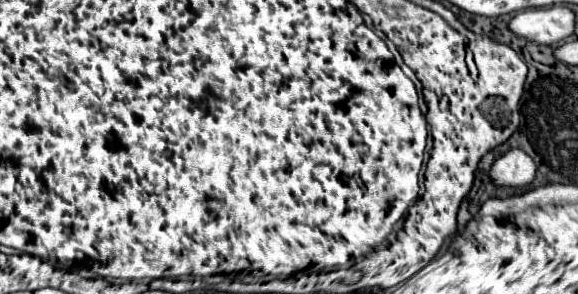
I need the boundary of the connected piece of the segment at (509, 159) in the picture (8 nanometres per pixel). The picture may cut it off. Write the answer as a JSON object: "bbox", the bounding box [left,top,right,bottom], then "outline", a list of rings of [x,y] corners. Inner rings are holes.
{"bbox":[488,148,536,188],"outline":[[[510,148],[502,154],[488,170],[490,182],[496,188],[522,188],[534,180],[536,164],[534,160],[518,148]]]}

